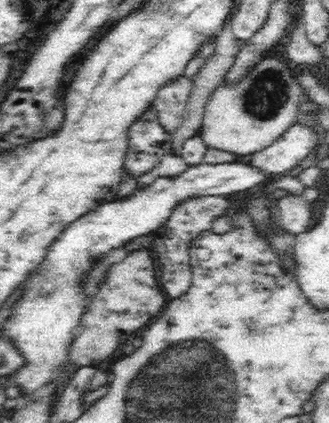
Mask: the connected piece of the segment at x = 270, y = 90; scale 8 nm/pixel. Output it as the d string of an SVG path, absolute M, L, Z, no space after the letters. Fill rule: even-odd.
M264 56L239 82L215 87L206 103L199 129L206 147L236 155L252 155L272 145L286 129L296 124L306 97L294 78L292 67L276 57Z

